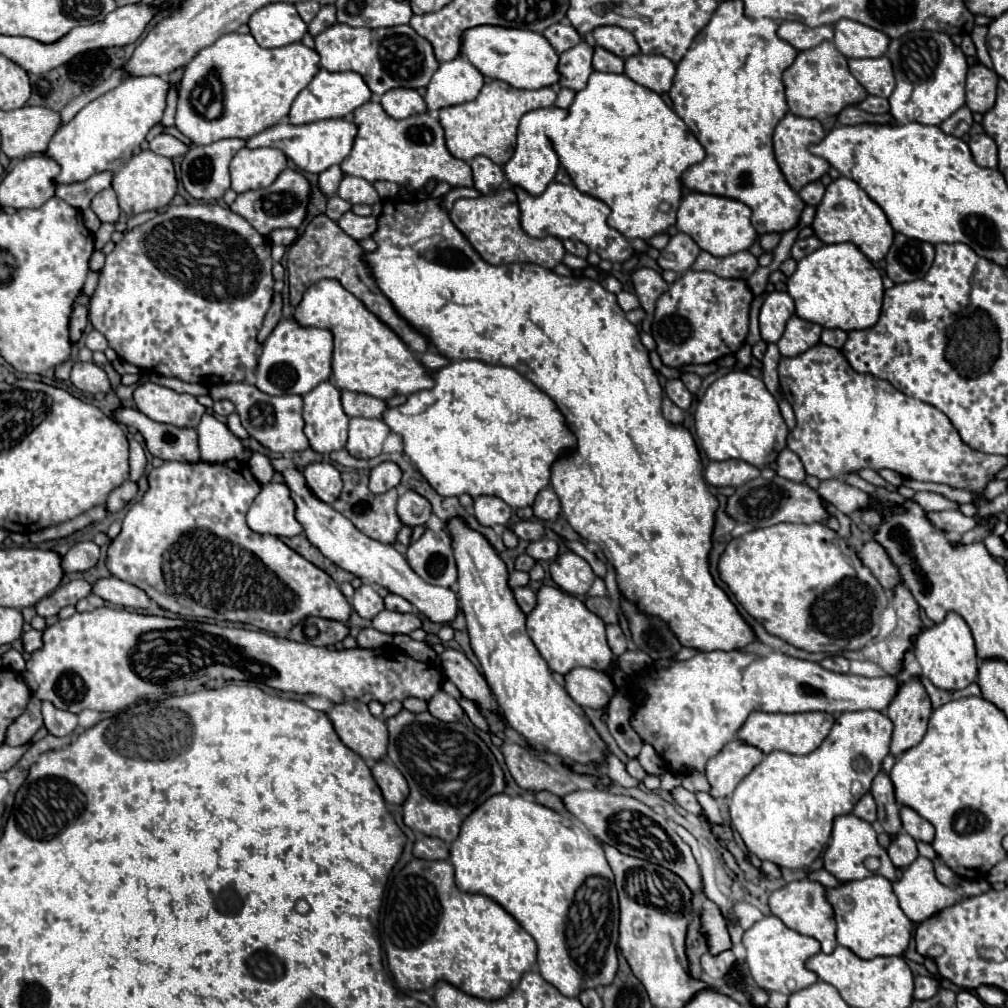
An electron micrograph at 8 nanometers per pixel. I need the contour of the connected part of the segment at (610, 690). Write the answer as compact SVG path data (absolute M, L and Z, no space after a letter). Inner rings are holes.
M578 667L578 669L572 669L564 679L566 679L568 695L580 707L604 709L608 707L612 695L616 693L616 685L612 683L610 675L594 669Z

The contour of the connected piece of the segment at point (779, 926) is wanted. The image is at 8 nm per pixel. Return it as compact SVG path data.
M766 915L758 923L754 923L742 937L746 947L746 967L752 981L766 991L777 991L786 995L794 991L810 987L818 981L818 975L804 967L806 959L820 951L820 943L814 937L800 935L788 929L778 917Z

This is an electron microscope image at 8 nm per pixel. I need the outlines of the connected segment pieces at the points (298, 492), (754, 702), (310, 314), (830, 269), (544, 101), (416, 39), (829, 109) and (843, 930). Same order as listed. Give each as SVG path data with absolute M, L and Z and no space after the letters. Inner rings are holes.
M272 459L272 465L274 465L276 471L280 471L284 475L286 485L290 487L292 499L296 501L296 519L302 523L308 541L314 547L318 547L324 557L328 557L334 565L342 567L344 571L350 571L352 575L360 577L364 583L382 585L390 593L396 593L396 595L404 597L406 601L410 601L416 607L416 611L420 615L428 617L432 623L450 625L456 619L456 615L458 615L458 597L452 589L428 585L426 581L422 581L410 569L408 561L404 559L404 555L394 545L380 543L380 541L374 541L374 539L362 535L342 513L334 511L332 505L322 503L320 499L316 499L310 493L310 489L306 487L304 475L300 471L296 471L296 467L290 459Z
M710 651L696 653L688 661L672 663L666 669L650 669L634 681L636 687L648 693L646 701L638 707L632 717L632 727L638 731L642 741L650 743L656 753L662 757L664 767L674 773L700 771L704 773L706 761L714 757L726 743L736 739L736 731L746 721L752 711L768 713L804 713L804 711L826 711L826 713L844 713L844 711L884 711L898 693L900 681L892 675L882 677L860 677L852 673L834 673L824 669L818 663L786 657L782 653L756 655L746 651Z
M336 279L314 283L296 307L294 317L304 327L324 327L334 333L332 377L338 389L390 399L394 395L412 395L414 391L434 387L432 375L406 343L402 343L386 323L368 311L366 305L356 295L350 295L350 291L346 291Z
M838 243L838 245L822 245L818 251L798 261L794 275L788 279L788 295L794 299L796 315L800 319L818 323L820 327L828 329L842 329L848 333L876 325L882 309L884 287L878 269L874 269L874 265L866 259L866 255L862 255L862 251L854 243Z
M488 81L484 83L480 95L474 101L446 107L440 111L440 123L446 133L448 151L464 161L470 161L478 155L492 159L496 165L504 167L516 149L516 129L518 121L524 113L540 107L552 107L556 101L556 93L552 87L524 91L510 87L504 81Z
M334 23L326 31L316 35L316 47L320 53L320 65L326 71L356 71L364 77L370 91L380 97L394 87L420 89L426 87L438 69L438 61L432 53L432 45L420 37L410 25L368 29Z
M822 41L814 49L800 51L796 61L784 73L784 85L790 113L806 119L816 119L826 127L826 131L836 125L838 115L844 107L858 105L868 97L866 89L850 73L848 59L834 47L832 41Z
M870 875L862 881L850 881L850 883L842 883L836 889L828 889L828 901L836 913L836 939L838 939L838 943L842 947L848 947L860 959L892 957L892 955L902 955L906 951L910 937L912 937L912 921L900 909L890 881L884 879L882 875Z

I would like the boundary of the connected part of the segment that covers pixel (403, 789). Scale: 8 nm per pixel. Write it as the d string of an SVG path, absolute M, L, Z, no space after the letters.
M388 759L376 761L376 765L372 767L372 777L378 783L386 803L392 803L392 805L402 805L404 803L404 799L408 795L406 779L402 777L402 773Z

